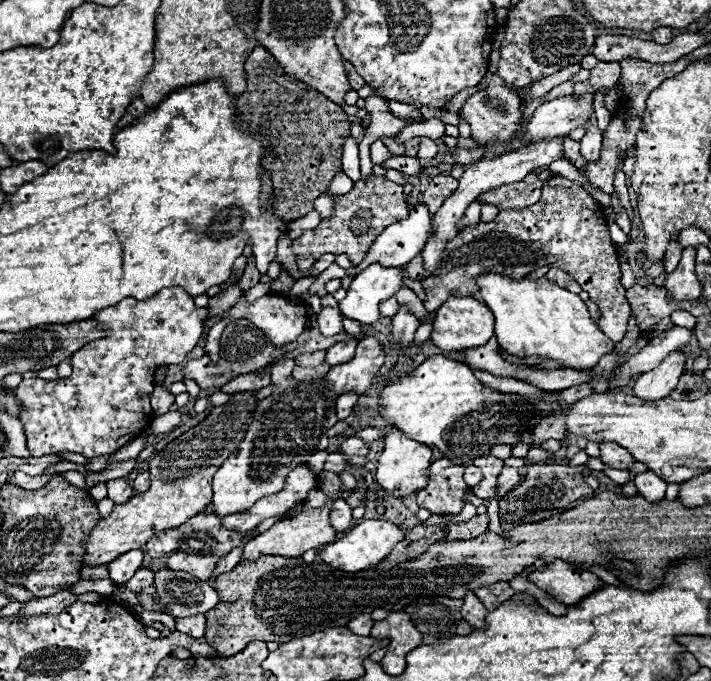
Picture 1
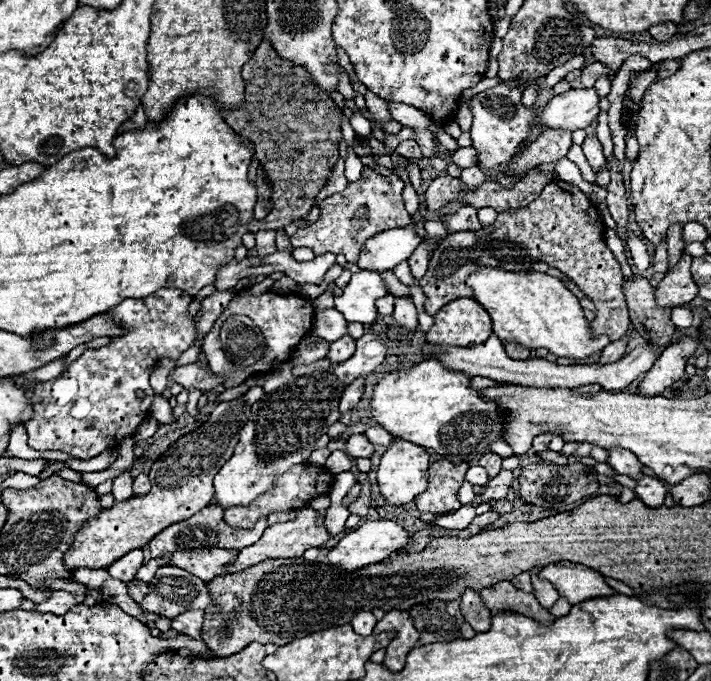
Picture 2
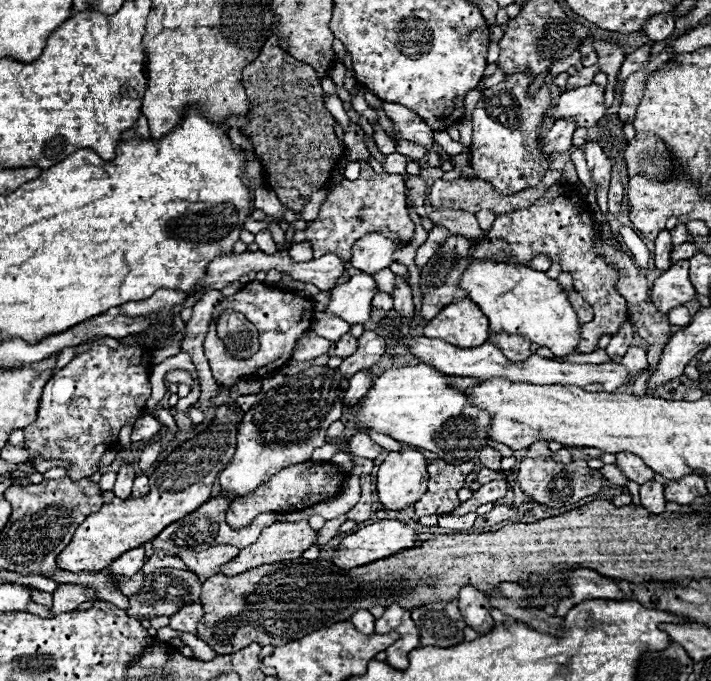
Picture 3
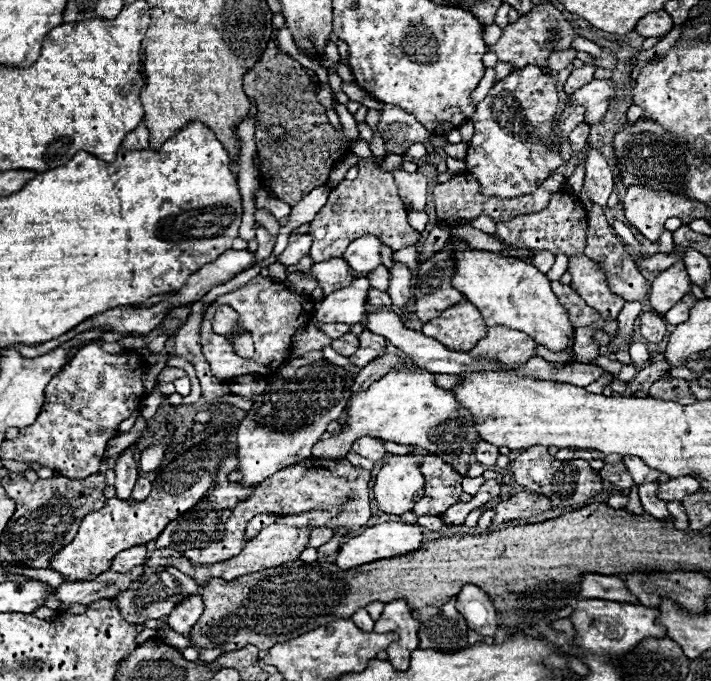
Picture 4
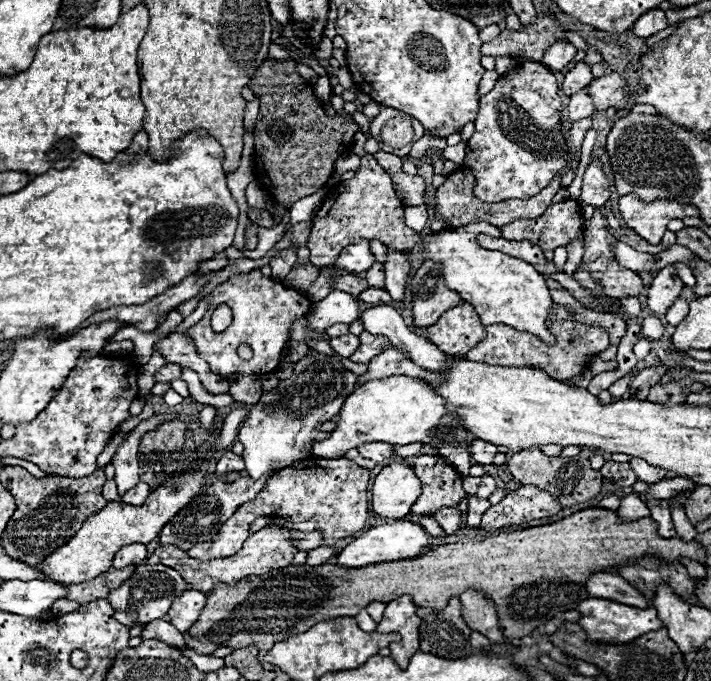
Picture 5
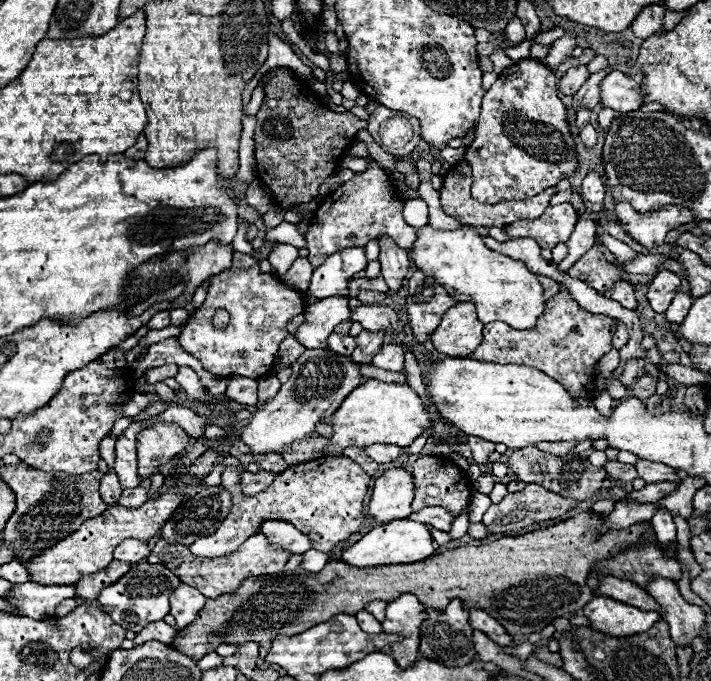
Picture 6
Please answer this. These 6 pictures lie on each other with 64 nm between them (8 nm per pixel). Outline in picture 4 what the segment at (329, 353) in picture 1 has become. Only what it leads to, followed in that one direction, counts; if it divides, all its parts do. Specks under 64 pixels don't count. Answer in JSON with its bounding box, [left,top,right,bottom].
[332,334,358,356]

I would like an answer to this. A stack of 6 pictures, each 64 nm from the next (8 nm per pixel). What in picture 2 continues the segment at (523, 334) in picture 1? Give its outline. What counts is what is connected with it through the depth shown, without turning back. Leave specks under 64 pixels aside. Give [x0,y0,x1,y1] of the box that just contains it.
[466,268,610,364]

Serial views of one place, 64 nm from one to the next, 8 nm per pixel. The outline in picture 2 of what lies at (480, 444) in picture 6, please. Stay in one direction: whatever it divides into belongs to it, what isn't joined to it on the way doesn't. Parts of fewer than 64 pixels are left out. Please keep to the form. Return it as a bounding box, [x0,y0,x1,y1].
[478,450,502,478]

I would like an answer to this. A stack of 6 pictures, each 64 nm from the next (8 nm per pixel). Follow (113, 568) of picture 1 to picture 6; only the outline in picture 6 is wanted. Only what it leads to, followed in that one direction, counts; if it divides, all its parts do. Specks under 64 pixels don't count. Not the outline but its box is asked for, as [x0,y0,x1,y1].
[114,538,150,564]

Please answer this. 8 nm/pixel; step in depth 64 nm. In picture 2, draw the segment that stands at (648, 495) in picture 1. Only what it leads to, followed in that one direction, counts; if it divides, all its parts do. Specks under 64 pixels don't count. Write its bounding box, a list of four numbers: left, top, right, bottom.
[636,476,666,508]

